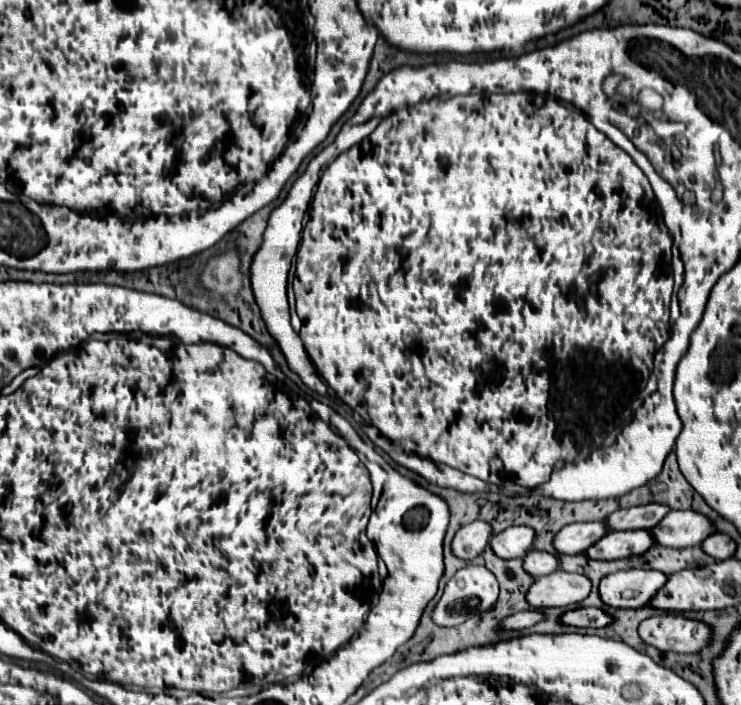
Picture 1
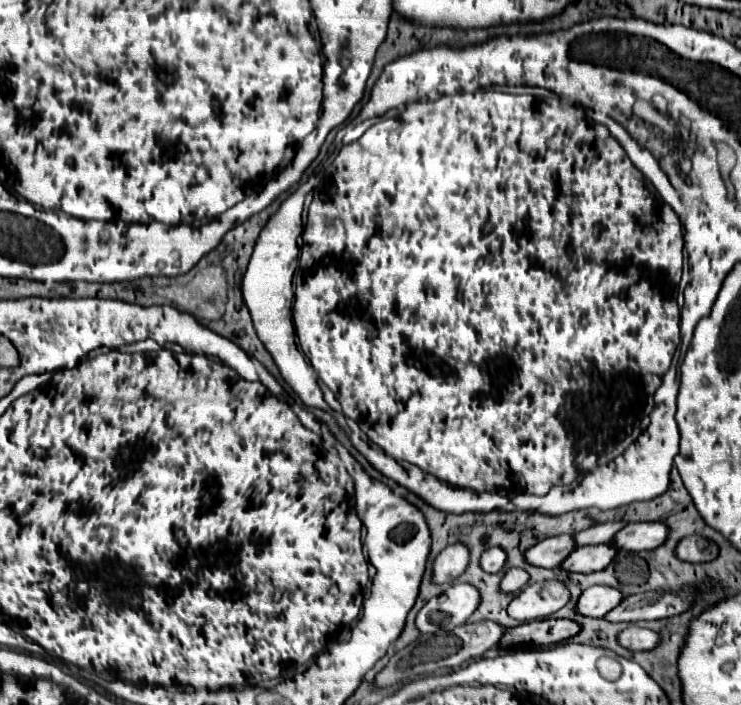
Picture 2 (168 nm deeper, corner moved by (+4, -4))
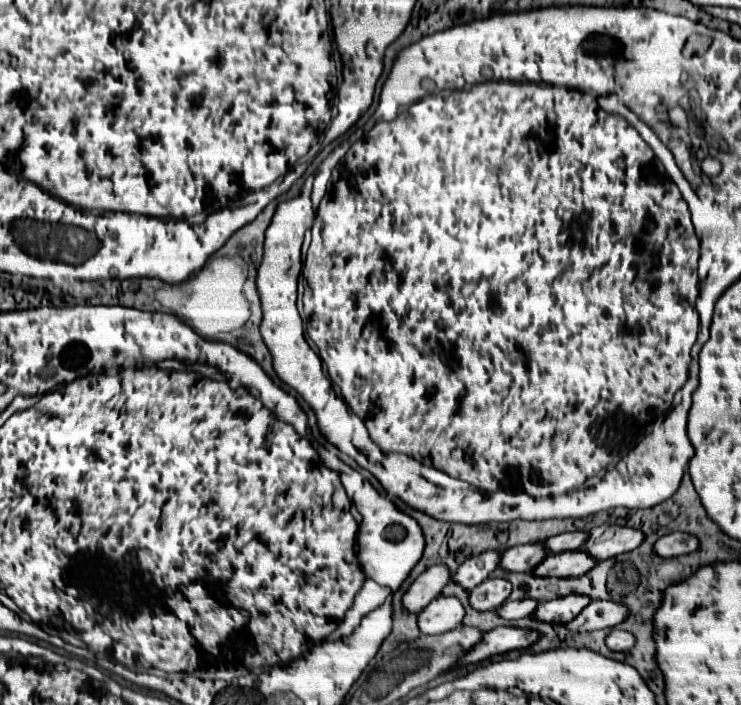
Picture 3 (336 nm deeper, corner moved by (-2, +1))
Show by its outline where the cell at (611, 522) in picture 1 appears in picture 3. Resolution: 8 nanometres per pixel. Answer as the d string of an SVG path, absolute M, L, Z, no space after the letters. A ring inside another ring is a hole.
M571 531L571 533L561 533L543 543L547 553L563 553L563 551L577 551L579 543L587 539L587 533L583 531Z

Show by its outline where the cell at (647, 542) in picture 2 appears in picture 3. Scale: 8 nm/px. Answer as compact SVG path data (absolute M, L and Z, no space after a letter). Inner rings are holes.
M599 525L589 531L587 541L581 551L585 551L595 561L605 561L621 553L629 553L639 547L643 533L625 525Z

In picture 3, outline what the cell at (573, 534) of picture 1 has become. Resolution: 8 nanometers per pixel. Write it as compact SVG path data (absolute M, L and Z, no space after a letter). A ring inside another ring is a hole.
M537 543L507 547L499 557L499 569L515 573L531 571L531 567L535 567L535 563L541 563L543 557L547 555L543 555L543 547L539 547Z

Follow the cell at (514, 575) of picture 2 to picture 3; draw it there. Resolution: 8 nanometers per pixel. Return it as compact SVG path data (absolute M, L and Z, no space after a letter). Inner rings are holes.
M487 579L469 593L469 605L475 611L493 611L507 601L511 583L505 579Z

